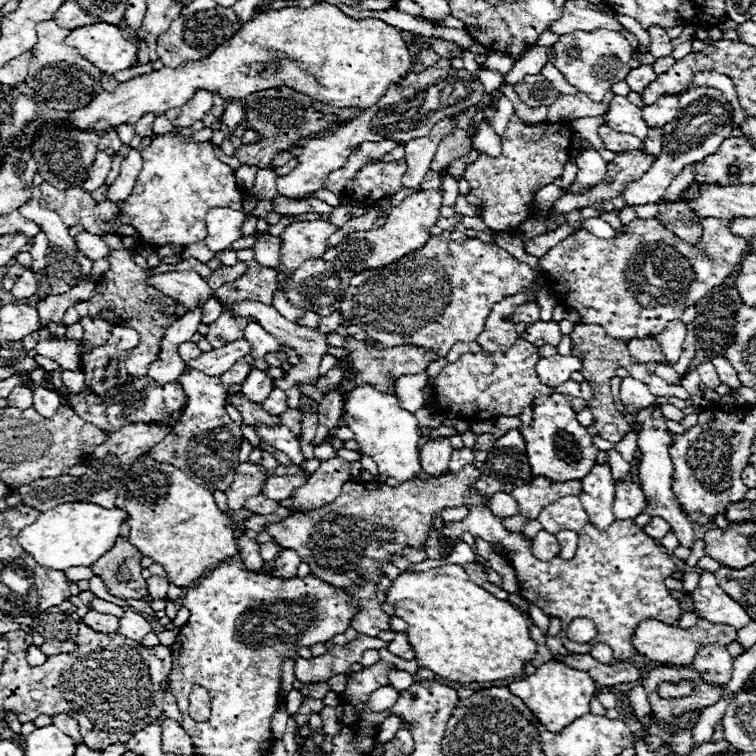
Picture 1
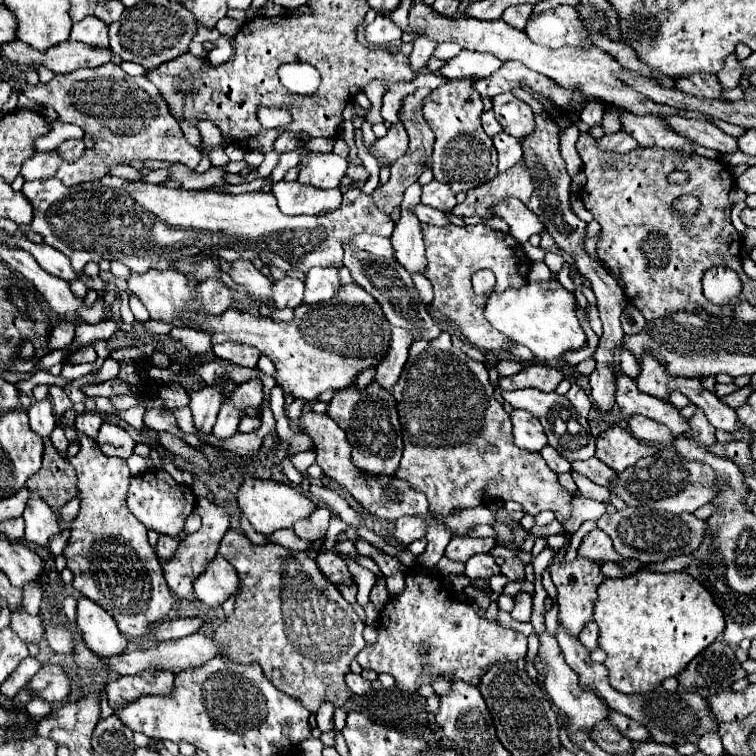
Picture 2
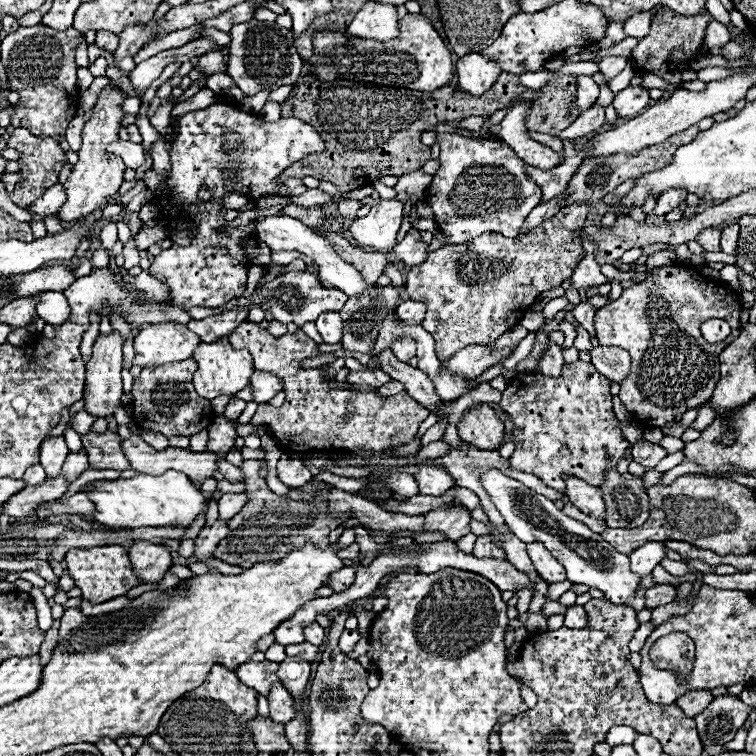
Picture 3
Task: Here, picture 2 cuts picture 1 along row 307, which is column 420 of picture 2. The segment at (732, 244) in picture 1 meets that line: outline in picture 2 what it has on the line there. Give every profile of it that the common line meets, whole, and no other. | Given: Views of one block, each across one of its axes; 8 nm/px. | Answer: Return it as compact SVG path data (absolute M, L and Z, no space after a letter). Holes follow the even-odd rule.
M418 570L414 574L406 574L406 586L402 592L388 598L386 606L380 612L378 622L378 640L374 644L366 644L366 648L356 656L362 668L372 668L376 672L386 672L394 676L396 686L404 692L418 692L422 684L432 684L436 678L446 680L462 680L466 684L478 686L480 678L500 658L508 658L510 662L526 656L526 636L496 624L484 616L478 616L478 610L466 602L458 602L458 598L444 586L436 576Z

